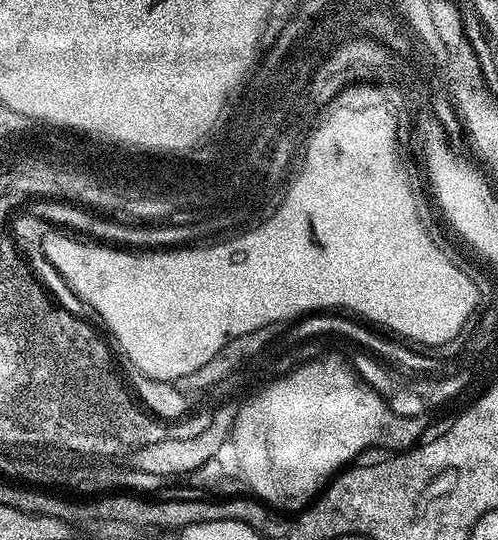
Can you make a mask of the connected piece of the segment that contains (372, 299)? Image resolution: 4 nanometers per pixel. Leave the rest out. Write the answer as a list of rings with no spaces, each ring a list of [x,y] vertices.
[[[377,104],[343,106],[324,120],[323,130],[317,131],[315,138],[311,136],[306,139],[305,148],[306,146],[307,158],[311,162],[305,163],[299,170],[299,177],[289,182],[286,187],[291,198],[283,202],[283,210],[279,210],[279,214],[275,214],[271,222],[263,226],[263,230],[255,230],[255,234],[249,233],[239,242],[231,243],[231,246],[219,246],[219,250],[205,250],[199,254],[178,254],[169,248],[163,248],[159,250],[156,258],[127,258],[127,254],[111,254],[111,244],[96,244],[91,240],[78,242],[75,238],[59,235],[60,231],[53,228],[48,231],[48,237],[41,244],[41,253],[49,256],[47,266],[51,270],[55,269],[67,281],[68,288],[85,305],[92,306],[99,313],[100,320],[111,329],[112,336],[119,341],[118,349],[127,357],[128,363],[136,371],[159,381],[173,382],[179,376],[188,376],[195,372],[203,364],[209,363],[225,344],[237,336],[265,328],[275,322],[286,324],[312,312],[331,312],[334,311],[334,306],[340,306],[343,309],[340,311],[350,312],[368,323],[383,326],[391,334],[399,334],[420,347],[423,345],[443,348],[451,338],[461,332],[462,326],[471,315],[480,309],[479,290],[475,287],[474,280],[442,250],[444,247],[439,242],[423,240],[423,236],[411,224],[411,218],[391,220],[391,210],[407,200],[407,190],[399,190],[399,176],[391,174],[391,118],[385,117],[385,108]]]

